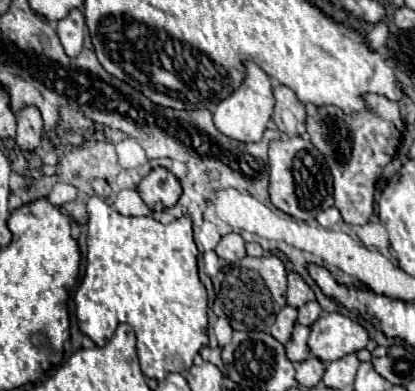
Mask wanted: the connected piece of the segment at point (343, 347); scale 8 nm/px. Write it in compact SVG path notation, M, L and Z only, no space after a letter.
M322 313L312 325L308 347L322 363L336 361L344 355L358 353L368 343L368 333L356 321L340 313Z

